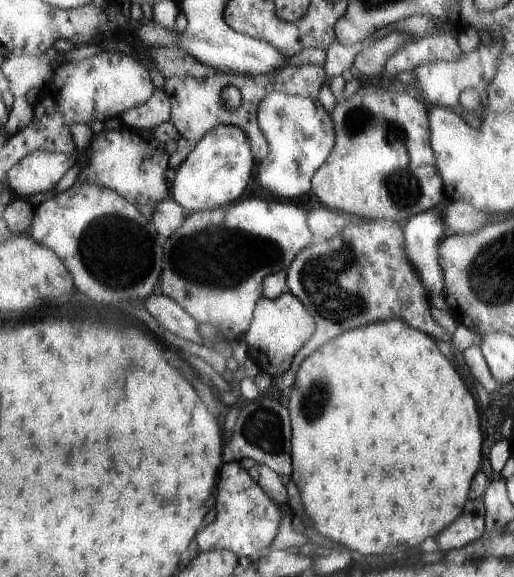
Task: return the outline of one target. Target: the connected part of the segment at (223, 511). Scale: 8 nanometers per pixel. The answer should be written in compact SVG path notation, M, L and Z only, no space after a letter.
M241 462L225 464L221 472L221 484L217 488L217 518L209 524L201 536L197 536L199 550L233 550L239 556L253 558L257 552L269 548L269 544L277 538L281 522L285 518L283 504L277 504L261 486L255 482L249 472L241 466Z

